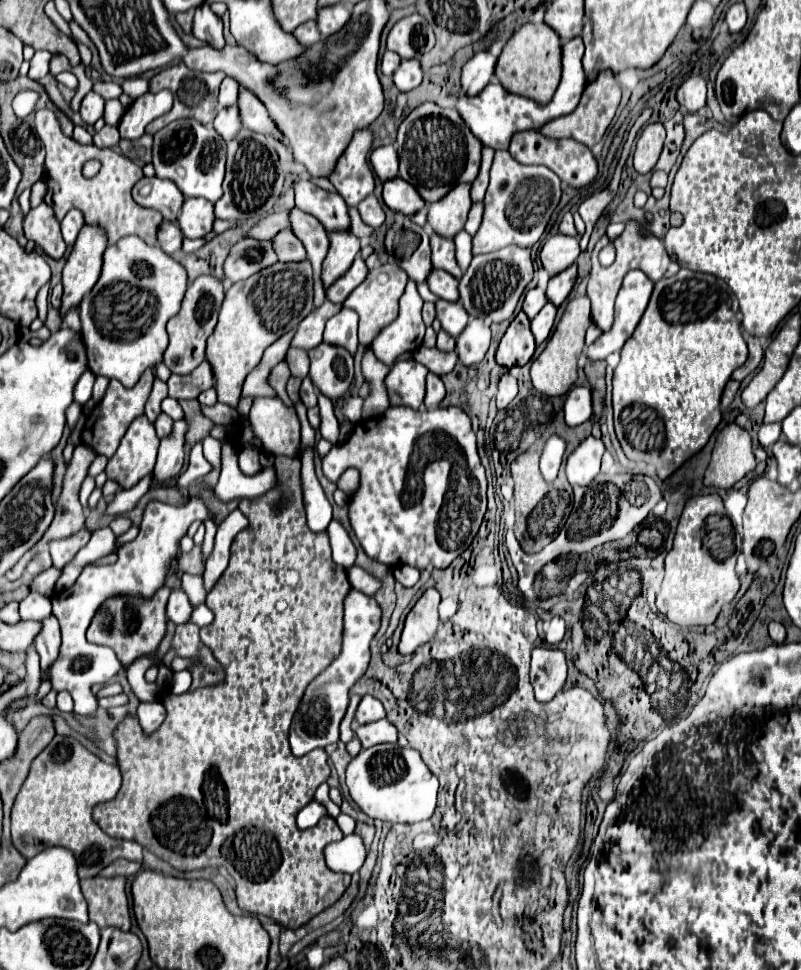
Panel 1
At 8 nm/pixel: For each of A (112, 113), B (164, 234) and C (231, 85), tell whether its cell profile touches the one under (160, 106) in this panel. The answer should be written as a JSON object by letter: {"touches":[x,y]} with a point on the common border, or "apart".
{"A":{"touches":[121,118]},"B":"apart","C":"apart"}

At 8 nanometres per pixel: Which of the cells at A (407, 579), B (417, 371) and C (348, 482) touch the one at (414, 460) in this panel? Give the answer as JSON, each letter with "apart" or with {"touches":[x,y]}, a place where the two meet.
{"A":{"touches":[409,565]},"B":{"touches":[407,405]},"C":{"touches":[359,478]}}

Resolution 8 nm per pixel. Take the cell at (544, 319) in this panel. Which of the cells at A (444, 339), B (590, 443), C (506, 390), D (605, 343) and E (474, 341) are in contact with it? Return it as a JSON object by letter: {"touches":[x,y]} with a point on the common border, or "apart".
{"A":"apart","B":"apart","C":"apart","D":"apart","E":"apart"}

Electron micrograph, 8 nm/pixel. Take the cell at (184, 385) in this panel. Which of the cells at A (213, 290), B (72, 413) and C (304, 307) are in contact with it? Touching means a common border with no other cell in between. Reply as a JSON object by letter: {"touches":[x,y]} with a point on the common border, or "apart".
{"A":{"touches":[190,371]},"B":"apart","C":{"touches":[212,371]}}

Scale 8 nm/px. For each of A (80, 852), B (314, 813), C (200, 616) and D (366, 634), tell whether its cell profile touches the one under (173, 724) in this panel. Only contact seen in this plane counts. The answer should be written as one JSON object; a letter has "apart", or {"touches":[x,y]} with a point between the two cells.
{"A":{"touches":[108,801]},"B":{"touches":[297,814]},"C":{"touches":[213,615]},"D":{"touches":[314,679]}}

